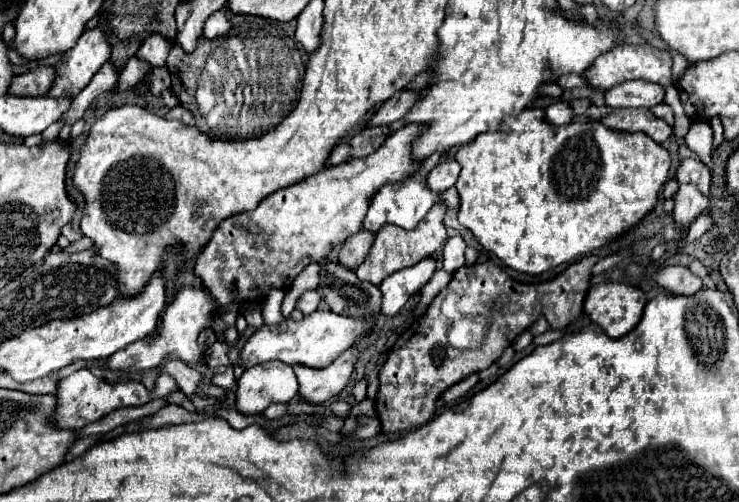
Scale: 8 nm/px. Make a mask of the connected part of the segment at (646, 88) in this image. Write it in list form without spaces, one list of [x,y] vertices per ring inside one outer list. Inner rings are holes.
[[[628,80],[616,84],[604,94],[604,102],[610,108],[654,108],[664,100],[666,88],[646,80]]]

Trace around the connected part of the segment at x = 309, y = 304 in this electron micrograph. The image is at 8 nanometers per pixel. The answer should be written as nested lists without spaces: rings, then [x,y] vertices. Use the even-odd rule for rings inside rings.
[[[308,290],[298,298],[296,310],[300,310],[304,316],[308,316],[318,308],[318,302],[320,302],[320,294],[316,290]]]

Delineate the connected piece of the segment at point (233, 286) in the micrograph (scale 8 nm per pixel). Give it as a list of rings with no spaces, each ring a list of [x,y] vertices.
[[[404,126],[390,134],[370,156],[324,168],[306,178],[306,182],[270,194],[254,210],[220,222],[194,268],[194,274],[200,276],[218,306],[222,306],[220,312],[226,310],[236,292],[242,304],[248,300],[264,302],[270,288],[288,288],[310,260],[322,262],[332,246],[356,234],[366,218],[370,198],[382,186],[404,182],[420,172],[422,162],[410,166],[410,142],[414,142],[414,134],[418,134],[414,126]]]

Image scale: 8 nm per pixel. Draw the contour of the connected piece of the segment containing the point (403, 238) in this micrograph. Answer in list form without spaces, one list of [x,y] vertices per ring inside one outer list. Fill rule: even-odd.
[[[436,202],[430,212],[420,220],[420,224],[412,230],[412,232],[406,232],[404,228],[396,226],[396,224],[386,224],[382,226],[378,232],[376,232],[376,238],[374,238],[374,244],[368,252],[368,256],[364,258],[364,262],[356,268],[356,276],[360,280],[368,280],[376,286],[380,286],[380,282],[402,270],[402,268],[408,268],[408,266],[414,266],[416,262],[420,262],[422,258],[434,254],[440,246],[444,246],[446,242],[446,226],[444,226],[444,216],[446,216],[446,204],[444,202]]]

